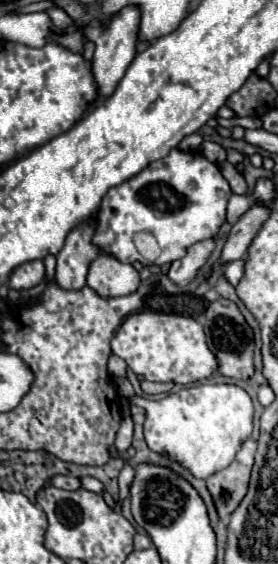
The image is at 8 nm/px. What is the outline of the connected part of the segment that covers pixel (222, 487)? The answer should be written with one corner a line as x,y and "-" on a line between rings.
248,439
242,443
236,459
222,471
214,473
212,477
206,479
206,487
214,499
218,517
226,521
242,503
246,491
248,491
248,481
254,465
254,453
256,453
256,441

